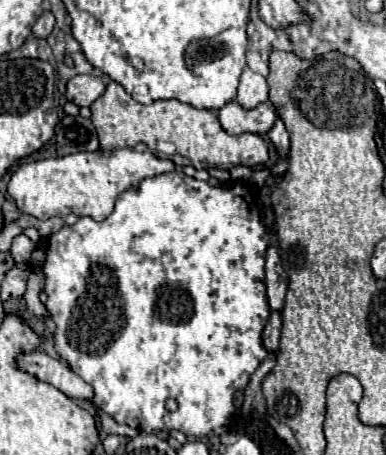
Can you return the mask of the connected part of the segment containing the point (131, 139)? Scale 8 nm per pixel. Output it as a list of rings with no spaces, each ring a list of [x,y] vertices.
[[[109,82],[105,94],[91,104],[91,122],[97,128],[101,150],[115,150],[115,148],[133,148],[139,142],[145,142],[148,148],[158,157],[158,144],[173,142],[177,153],[172,161],[178,167],[195,166],[197,170],[231,170],[233,166],[257,166],[269,160],[269,144],[251,132],[243,132],[237,136],[227,134],[215,110],[199,110],[179,100],[155,100],[149,106],[135,102],[121,84]]]

